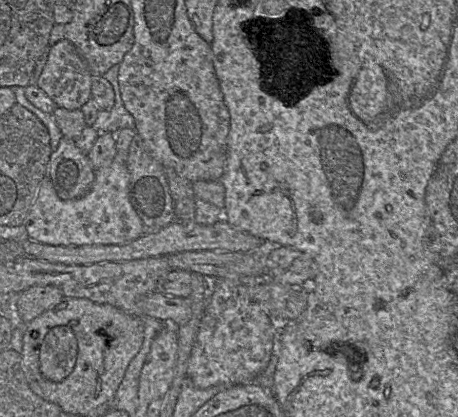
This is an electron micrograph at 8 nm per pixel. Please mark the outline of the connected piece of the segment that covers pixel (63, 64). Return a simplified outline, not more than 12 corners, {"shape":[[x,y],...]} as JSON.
{"shape":[[67,39],[54,44],[37,87],[67,110],[91,98],[92,74]]}

